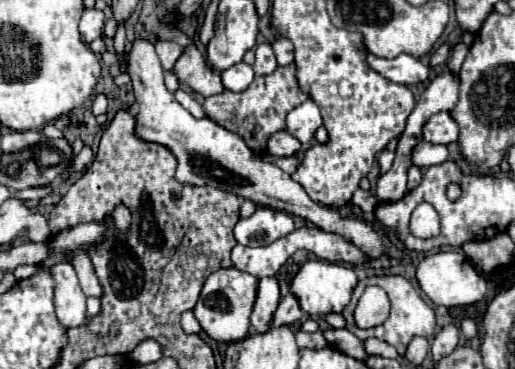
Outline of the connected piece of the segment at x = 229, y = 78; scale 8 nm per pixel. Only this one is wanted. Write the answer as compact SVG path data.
M236 63L222 73L222 83L228 91L244 91L254 79L254 71L246 63Z

